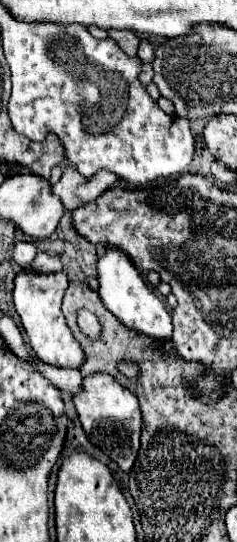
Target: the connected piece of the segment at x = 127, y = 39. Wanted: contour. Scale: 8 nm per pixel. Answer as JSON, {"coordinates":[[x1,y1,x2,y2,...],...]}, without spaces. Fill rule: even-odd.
{"coordinates":[[108,30,108,36,112,40,116,40,118,46,128,56,136,56,136,50,138,50,138,44,140,44,140,38,138,38,136,32,132,32,132,30]]}

